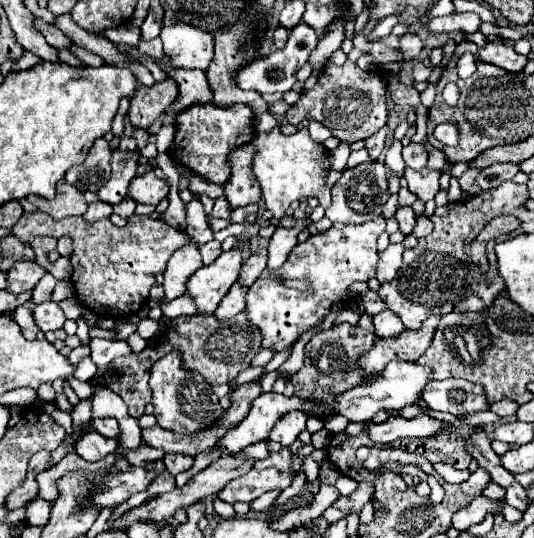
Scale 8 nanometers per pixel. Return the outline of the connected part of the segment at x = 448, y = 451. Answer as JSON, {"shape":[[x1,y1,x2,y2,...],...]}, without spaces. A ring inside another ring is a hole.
{"shape":[[456,419,450,425,450,433,438,433,438,437,428,439,400,439,400,449,426,457,434,463,450,463,456,469,466,469,472,461,470,453,466,453,466,437,478,429,478,425,468,425,466,419]]}

